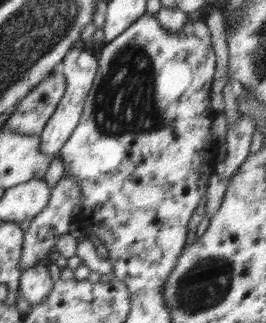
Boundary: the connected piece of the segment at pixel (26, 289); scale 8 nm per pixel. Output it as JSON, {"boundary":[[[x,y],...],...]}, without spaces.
{"boundary":[[[40,263],[24,270],[19,277],[19,291],[31,306],[38,307],[52,291],[55,283],[51,280],[48,263]]]}

